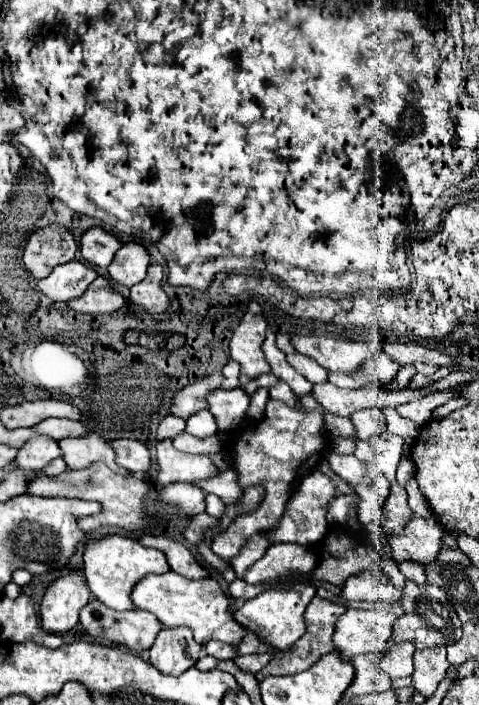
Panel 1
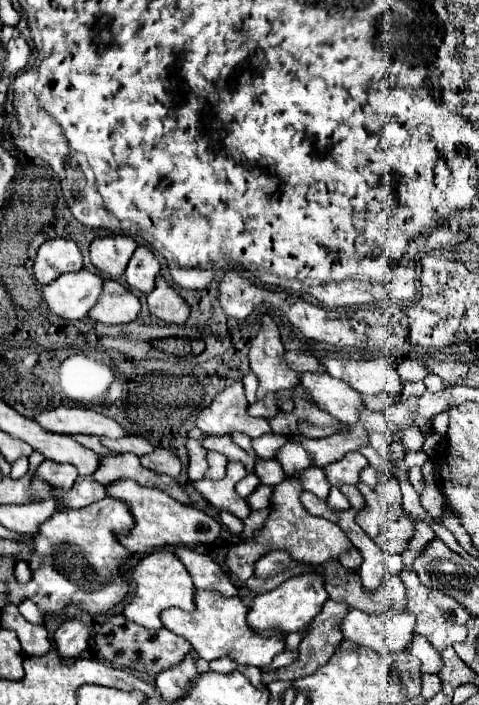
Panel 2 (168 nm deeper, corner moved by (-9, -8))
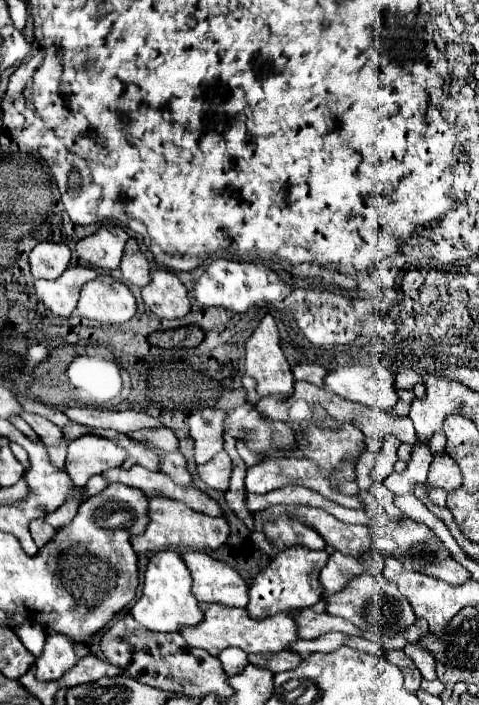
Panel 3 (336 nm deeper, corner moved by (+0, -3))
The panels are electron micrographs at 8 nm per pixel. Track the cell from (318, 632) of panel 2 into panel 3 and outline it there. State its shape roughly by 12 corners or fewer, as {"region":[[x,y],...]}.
{"region":[[291,651],[249,655],[255,667],[273,673],[291,671],[301,663],[301,655]]}

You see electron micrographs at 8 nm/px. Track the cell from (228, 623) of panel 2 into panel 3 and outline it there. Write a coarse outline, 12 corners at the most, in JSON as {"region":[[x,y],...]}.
{"region":[[199,603],[203,621],[179,627],[217,657],[227,647],[275,653],[297,639],[295,621],[255,621],[241,607]]}

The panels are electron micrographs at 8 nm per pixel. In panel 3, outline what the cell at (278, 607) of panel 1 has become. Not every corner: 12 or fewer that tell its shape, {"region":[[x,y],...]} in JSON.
{"region":[[283,549],[249,589],[265,619],[323,597],[327,551]]}

